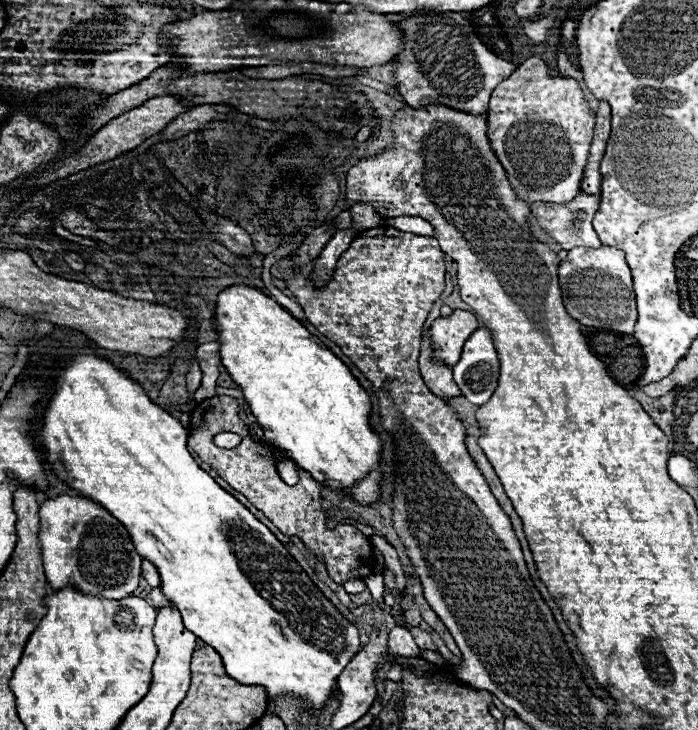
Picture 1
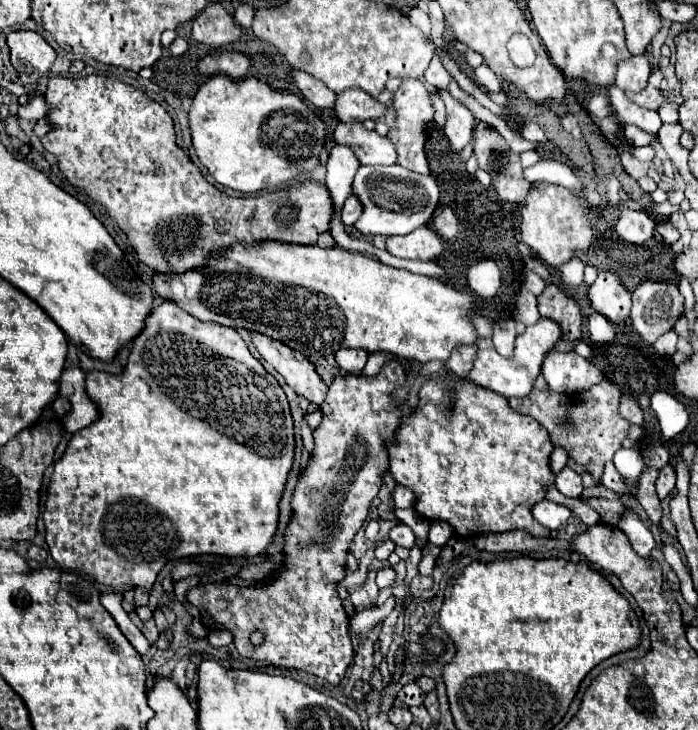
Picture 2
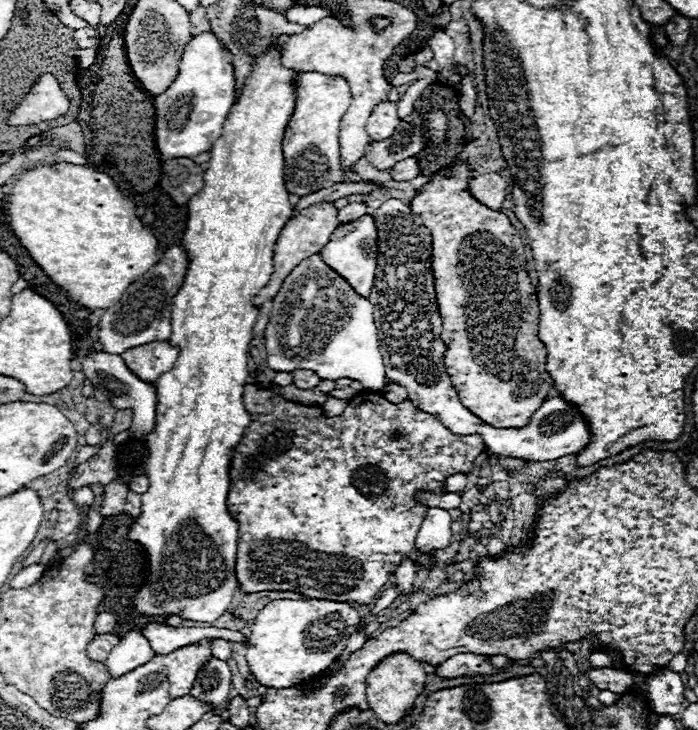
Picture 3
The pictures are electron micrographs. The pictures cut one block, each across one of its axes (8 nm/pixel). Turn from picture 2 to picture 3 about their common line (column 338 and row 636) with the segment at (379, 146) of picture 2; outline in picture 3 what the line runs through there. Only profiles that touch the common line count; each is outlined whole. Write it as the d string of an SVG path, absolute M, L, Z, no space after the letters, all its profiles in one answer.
M132 630L120 640L120 644L116 644L116 648L112 648L110 656L106 658L106 664L112 676L122 676L150 662L154 656L156 652L152 650L150 642L140 632Z

